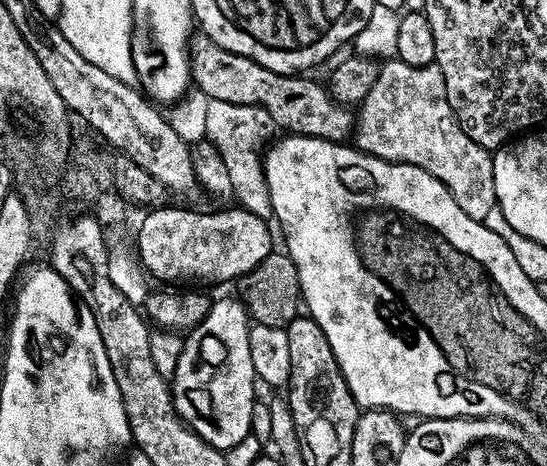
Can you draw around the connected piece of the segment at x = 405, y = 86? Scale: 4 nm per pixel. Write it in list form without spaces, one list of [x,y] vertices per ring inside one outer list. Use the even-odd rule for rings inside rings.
[[[387,59],[380,64],[377,83],[373,83],[369,95],[365,95],[362,105],[357,109],[353,145],[362,153],[429,171],[429,175],[436,177],[447,188],[449,195],[457,199],[457,207],[461,207],[461,211],[473,219],[483,222],[485,215],[496,206],[492,154],[465,135],[454,111],[449,107],[445,75],[441,75],[439,66],[434,63],[413,67],[398,59]]]

